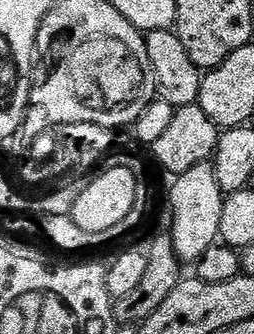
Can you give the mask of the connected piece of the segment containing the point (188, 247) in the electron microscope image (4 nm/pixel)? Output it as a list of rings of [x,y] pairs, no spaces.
[[[209,162],[176,175],[172,182],[173,191],[169,194],[169,202],[173,205],[173,246],[177,249],[177,257],[182,263],[196,264],[203,252],[207,252],[207,248],[211,248],[218,241],[226,195],[216,179],[214,167]]]

